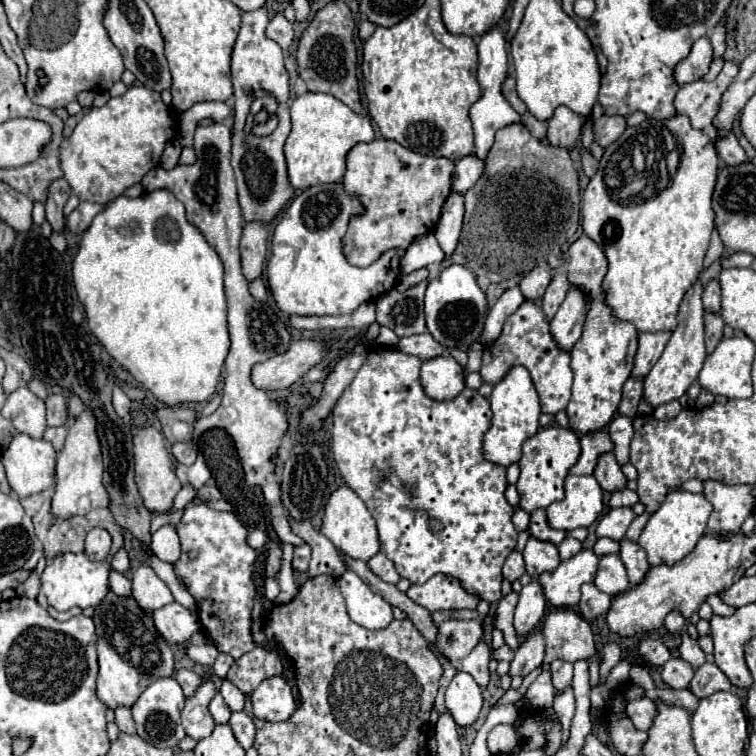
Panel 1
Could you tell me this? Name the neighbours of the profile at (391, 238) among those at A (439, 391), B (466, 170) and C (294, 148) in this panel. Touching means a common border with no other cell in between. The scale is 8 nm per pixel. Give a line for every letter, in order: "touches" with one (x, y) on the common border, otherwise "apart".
A: apart
B: touches (451, 176)
C: touches (350, 150)

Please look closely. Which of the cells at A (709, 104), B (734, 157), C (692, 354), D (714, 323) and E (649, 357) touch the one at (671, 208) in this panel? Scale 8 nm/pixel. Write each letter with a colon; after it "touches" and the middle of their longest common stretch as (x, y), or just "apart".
A: touches (690, 123)
B: touches (716, 149)
C: touches (682, 299)
D: apart
E: touches (655, 331)

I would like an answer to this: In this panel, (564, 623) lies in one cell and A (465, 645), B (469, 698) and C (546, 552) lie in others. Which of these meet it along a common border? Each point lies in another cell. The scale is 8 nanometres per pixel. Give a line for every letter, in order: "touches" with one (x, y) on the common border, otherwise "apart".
A: apart
B: apart
C: apart

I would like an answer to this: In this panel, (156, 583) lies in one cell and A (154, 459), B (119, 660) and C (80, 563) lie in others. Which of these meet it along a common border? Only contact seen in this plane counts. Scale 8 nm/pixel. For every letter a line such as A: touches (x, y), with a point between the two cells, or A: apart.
A: apart
B: touches (140, 605)
C: apart

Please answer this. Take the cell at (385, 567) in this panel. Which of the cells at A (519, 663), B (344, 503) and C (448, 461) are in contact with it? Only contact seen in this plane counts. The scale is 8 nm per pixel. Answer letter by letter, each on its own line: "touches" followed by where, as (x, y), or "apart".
A: apart
B: touches (372, 556)
C: touches (392, 561)

